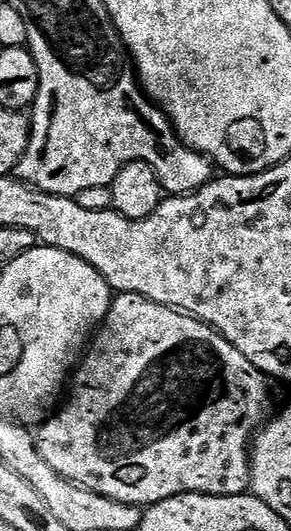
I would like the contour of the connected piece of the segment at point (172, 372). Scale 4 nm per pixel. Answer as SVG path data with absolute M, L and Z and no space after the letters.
M116 293L112 299L112 306L104 316L104 324L96 330L94 340L87 346L78 368L70 381L68 402L60 414L49 416L39 426L38 444L40 454L66 480L79 485L81 489L89 489L106 499L114 499L123 505L138 505L147 507L157 505L171 497L183 493L201 493L215 497L238 497L249 492L252 484L252 450L254 438L258 430L269 420L268 408L272 405L272 397L268 394L269 378L265 377L234 343L230 343L216 329L211 329L196 317L188 313L181 313L178 309L171 309L165 305L154 303L145 297L133 293Z

